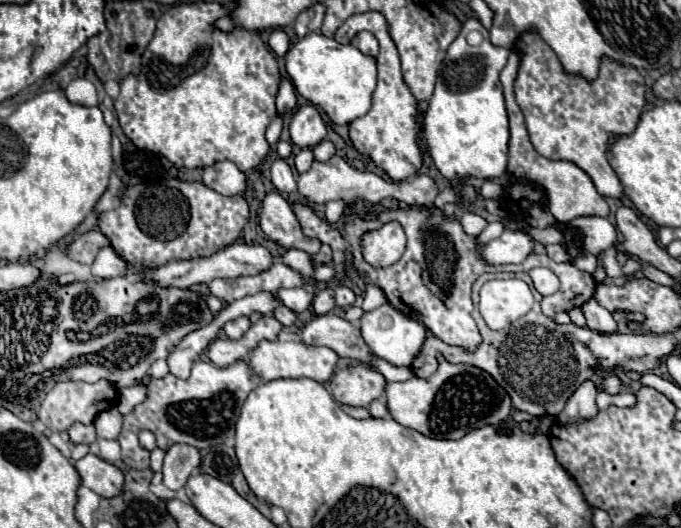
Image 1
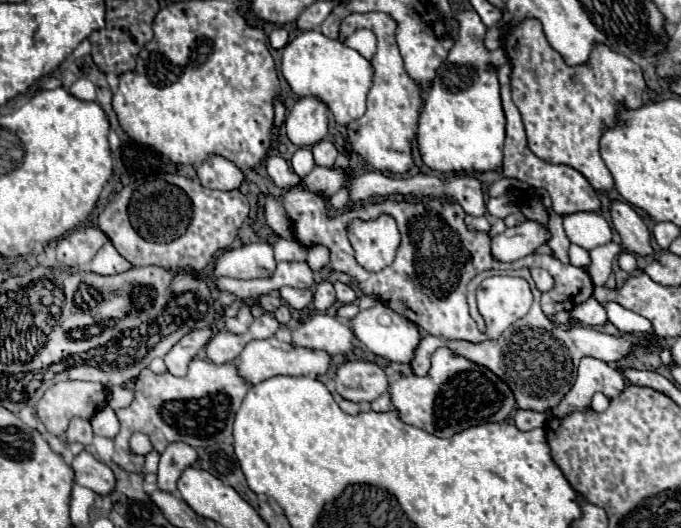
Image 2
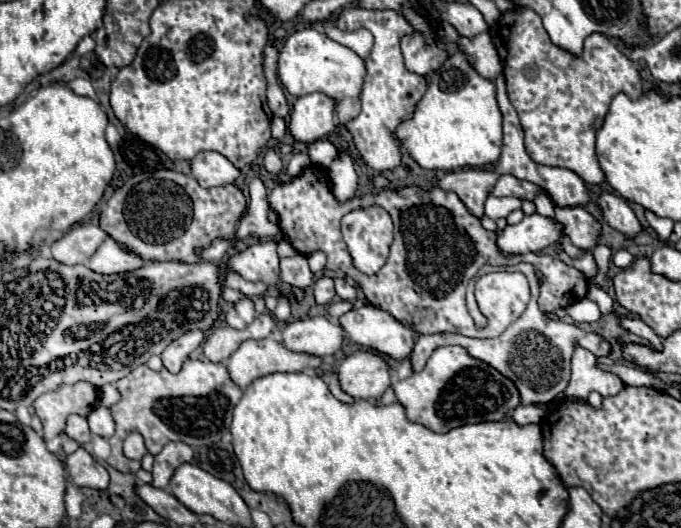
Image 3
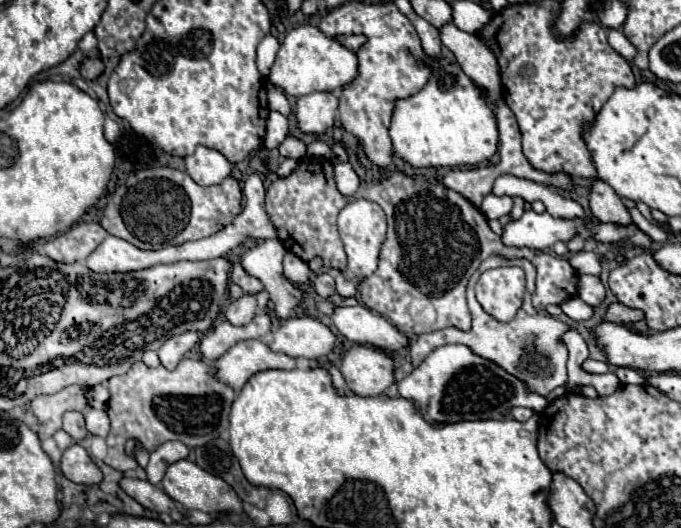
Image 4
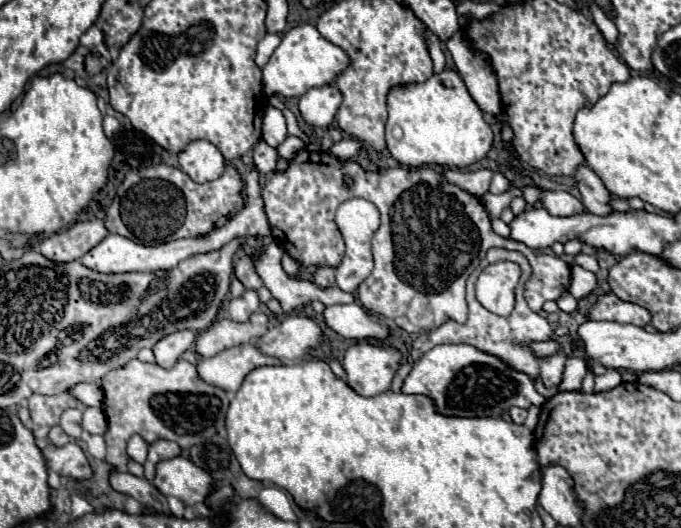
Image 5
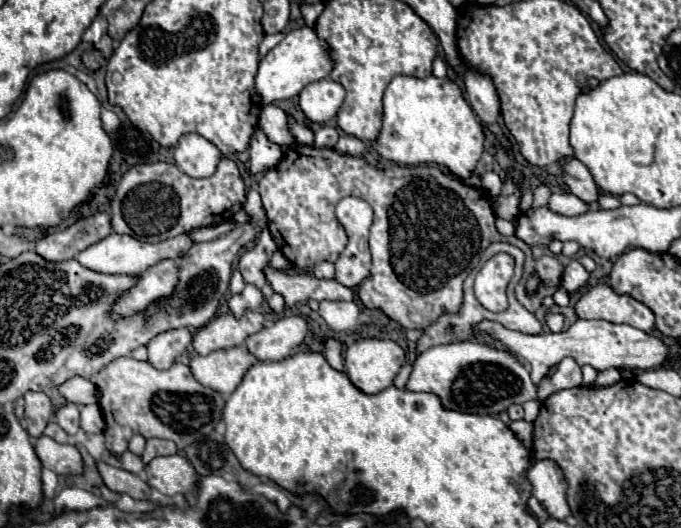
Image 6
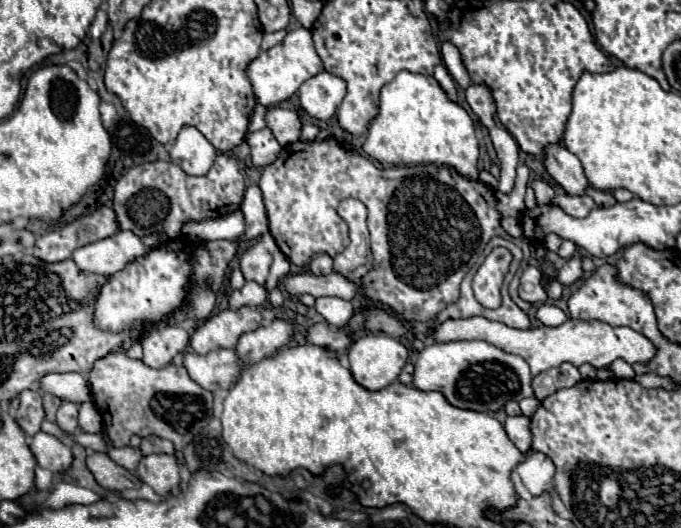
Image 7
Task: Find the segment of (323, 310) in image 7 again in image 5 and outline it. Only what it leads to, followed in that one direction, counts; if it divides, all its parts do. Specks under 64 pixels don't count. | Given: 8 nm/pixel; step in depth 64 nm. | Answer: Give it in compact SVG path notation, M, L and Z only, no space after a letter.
M360 304L326 306L324 320L334 332L338 332L344 338L356 338L356 340L380 338L382 340L388 336L388 328L378 322L372 322Z

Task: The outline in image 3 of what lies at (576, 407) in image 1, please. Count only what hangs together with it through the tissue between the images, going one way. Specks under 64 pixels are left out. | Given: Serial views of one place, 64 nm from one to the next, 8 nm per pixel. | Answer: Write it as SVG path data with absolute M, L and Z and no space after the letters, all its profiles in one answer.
M580 346L574 348L570 370L570 384L564 392L570 400L586 400L592 390L600 394L618 394L624 386L616 374L596 368L596 356Z

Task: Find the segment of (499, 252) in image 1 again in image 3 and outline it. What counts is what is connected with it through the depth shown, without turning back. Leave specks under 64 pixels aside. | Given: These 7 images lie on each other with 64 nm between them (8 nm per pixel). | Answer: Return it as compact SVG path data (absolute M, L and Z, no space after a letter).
M530 214L514 226L508 224L498 234L498 246L502 254L514 256L524 252L540 252L542 248L556 244L560 238L564 238L564 226L558 220Z

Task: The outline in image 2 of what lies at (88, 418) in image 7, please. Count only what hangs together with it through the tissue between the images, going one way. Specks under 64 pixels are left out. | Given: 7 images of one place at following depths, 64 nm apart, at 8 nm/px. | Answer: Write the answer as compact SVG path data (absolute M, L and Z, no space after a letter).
M110 406L100 408L92 418L90 418L92 430L96 436L104 436L104 438L114 438L120 430L120 422L114 414L114 410Z

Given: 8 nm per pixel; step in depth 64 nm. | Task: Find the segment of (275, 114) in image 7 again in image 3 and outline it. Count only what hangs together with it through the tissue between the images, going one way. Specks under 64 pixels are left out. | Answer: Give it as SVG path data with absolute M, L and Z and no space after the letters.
M274 116L272 124L270 124L270 130L272 130L272 138L274 140L282 140L284 134L286 134L286 122L284 122L284 118Z

